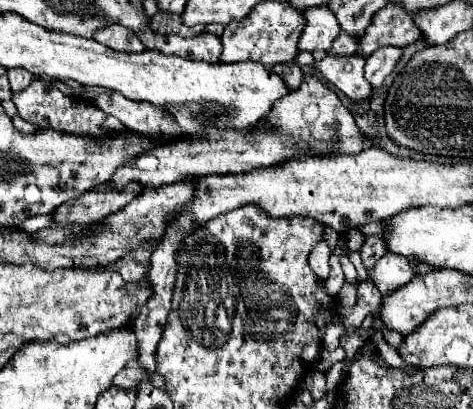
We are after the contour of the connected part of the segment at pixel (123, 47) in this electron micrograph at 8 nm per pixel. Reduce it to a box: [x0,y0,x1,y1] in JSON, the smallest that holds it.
[94,23,144,53]

